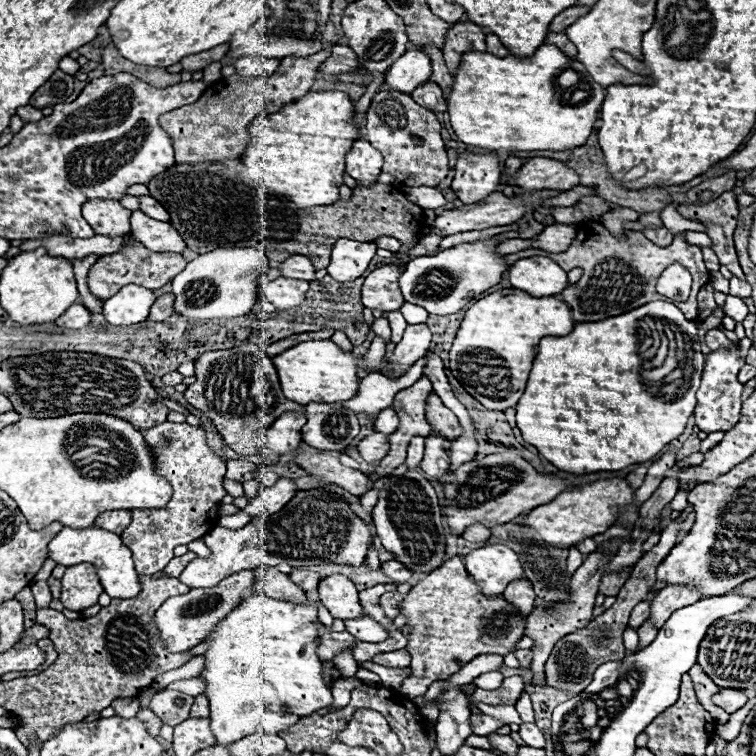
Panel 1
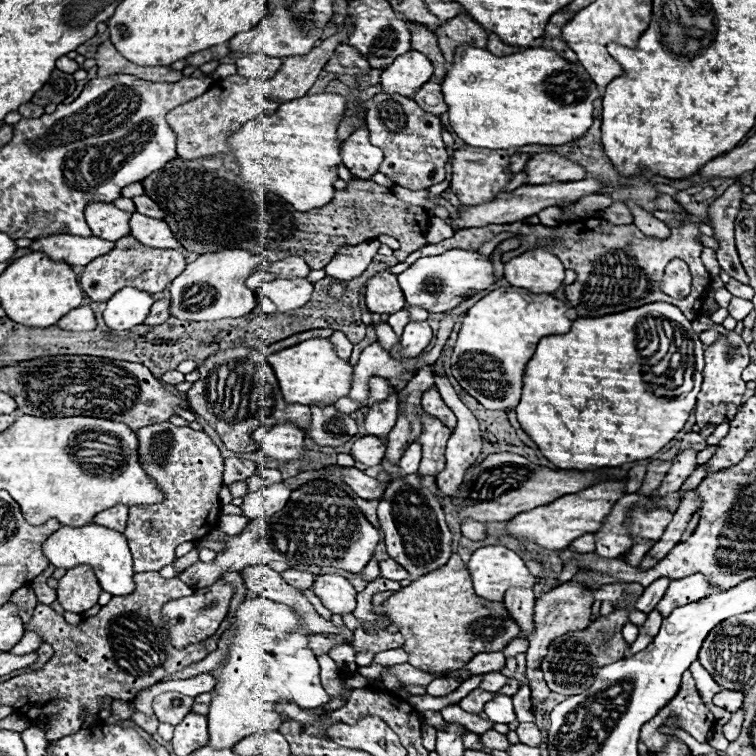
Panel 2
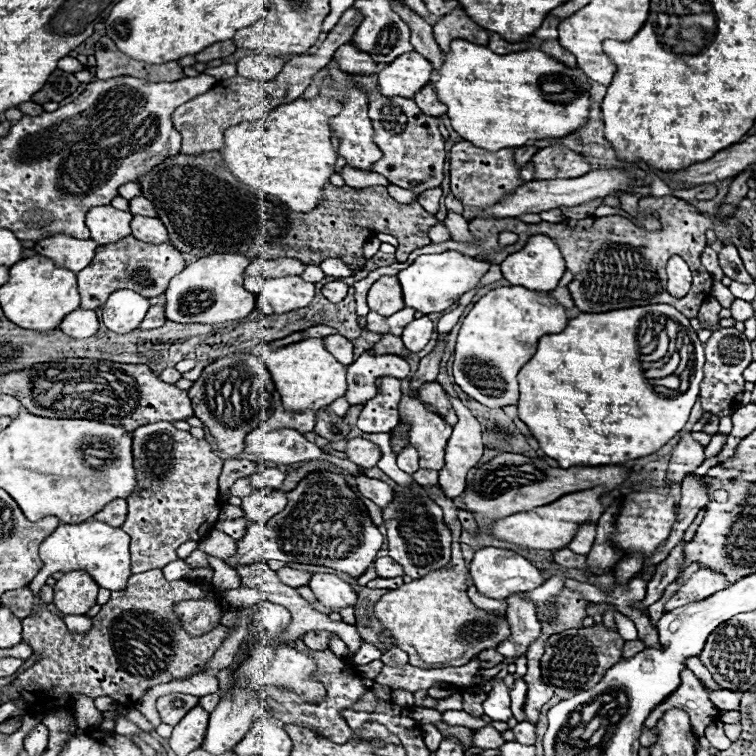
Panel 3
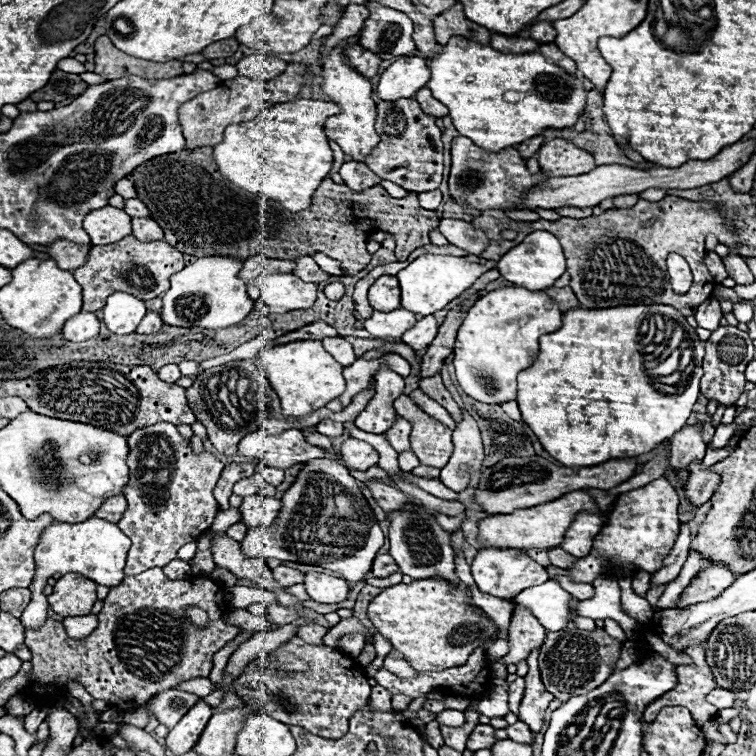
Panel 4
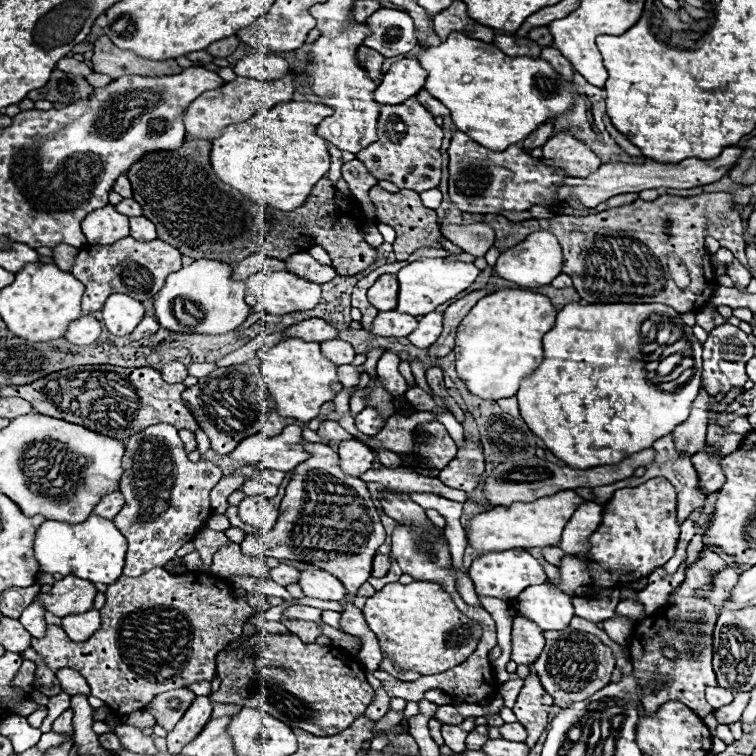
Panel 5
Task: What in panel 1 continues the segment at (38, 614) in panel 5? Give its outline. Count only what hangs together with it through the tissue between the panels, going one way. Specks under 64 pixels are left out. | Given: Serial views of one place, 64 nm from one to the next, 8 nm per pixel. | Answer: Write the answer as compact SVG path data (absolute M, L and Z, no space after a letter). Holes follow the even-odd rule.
M62 528L58 536L54 536L48 544L48 556L62 566L74 566L80 562L90 562L96 568L96 574L104 586L104 592L110 598L134 598L140 592L138 574L132 564L132 552L122 544L122 538L114 532L102 528Z

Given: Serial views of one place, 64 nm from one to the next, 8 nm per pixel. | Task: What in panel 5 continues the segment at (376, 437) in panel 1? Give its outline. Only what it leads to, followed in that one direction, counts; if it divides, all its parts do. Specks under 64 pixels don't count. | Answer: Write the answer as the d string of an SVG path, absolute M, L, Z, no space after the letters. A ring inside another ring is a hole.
M356 438L340 442L338 454L340 454L342 472L346 472L354 478L362 476L366 470L370 470L372 462L374 462L374 452L366 444L358 442Z

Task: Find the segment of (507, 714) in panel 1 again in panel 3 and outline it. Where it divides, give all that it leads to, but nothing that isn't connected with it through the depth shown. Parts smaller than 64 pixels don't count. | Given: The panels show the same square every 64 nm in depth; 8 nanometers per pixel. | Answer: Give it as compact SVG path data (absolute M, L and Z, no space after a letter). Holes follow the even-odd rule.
M498 676L498 680L492 682L492 690L488 692L484 706L484 714L490 716L492 720L498 722L506 722L512 712L510 712L510 688L504 684L502 676Z

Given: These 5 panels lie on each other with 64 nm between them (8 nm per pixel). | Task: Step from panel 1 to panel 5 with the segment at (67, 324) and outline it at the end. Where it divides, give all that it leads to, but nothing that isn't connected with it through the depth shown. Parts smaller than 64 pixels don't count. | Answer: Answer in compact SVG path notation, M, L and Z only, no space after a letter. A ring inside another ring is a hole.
M82 316L68 326L66 340L72 344L78 344L78 346L86 346L86 344L98 342L100 332L102 332L102 328L100 328L100 322L96 318Z

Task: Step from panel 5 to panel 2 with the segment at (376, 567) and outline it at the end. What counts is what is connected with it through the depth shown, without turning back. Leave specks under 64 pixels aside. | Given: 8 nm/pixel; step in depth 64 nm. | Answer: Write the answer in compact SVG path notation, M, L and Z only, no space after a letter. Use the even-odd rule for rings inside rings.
M380 560L380 576L382 578L388 578L388 580L404 580L408 578L408 572L394 560Z

